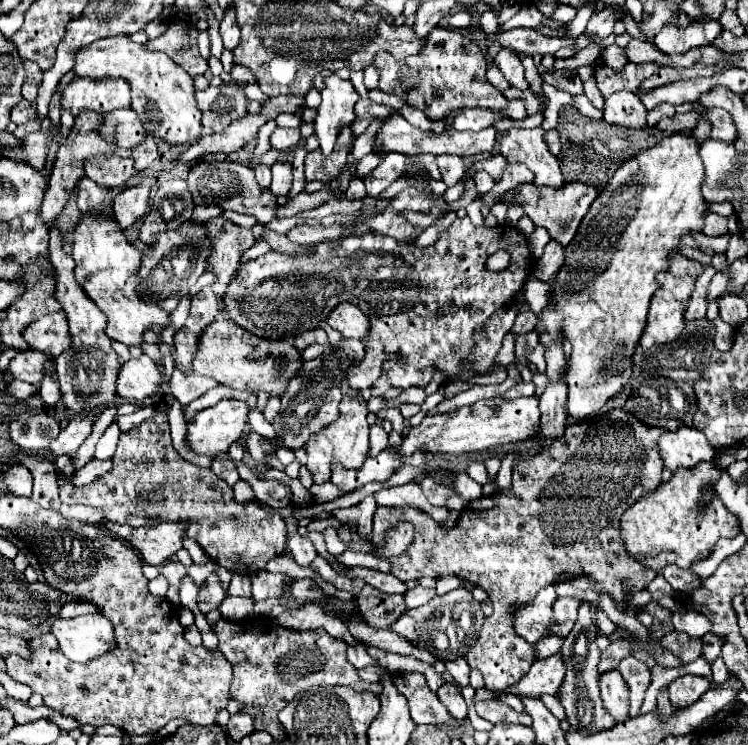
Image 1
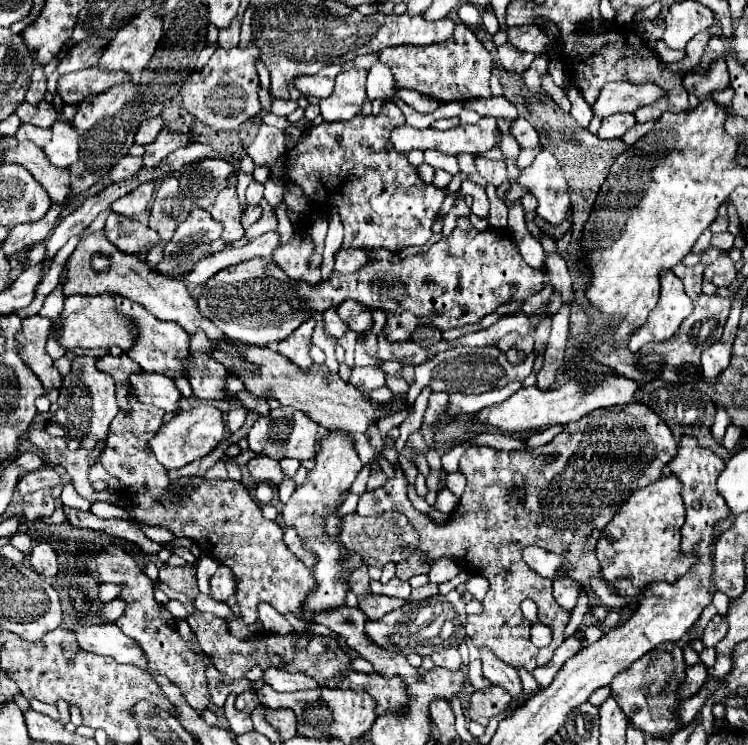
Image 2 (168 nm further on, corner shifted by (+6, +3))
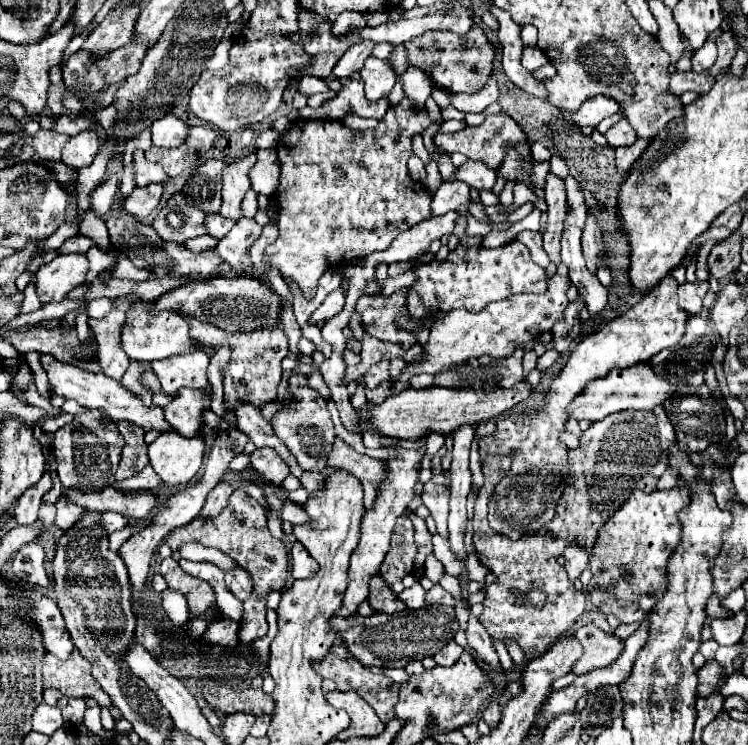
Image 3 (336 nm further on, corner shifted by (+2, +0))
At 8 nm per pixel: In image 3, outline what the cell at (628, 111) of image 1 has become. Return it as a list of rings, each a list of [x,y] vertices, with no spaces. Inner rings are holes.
[[[622,117],[614,127],[610,127],[608,131],[606,131],[606,141],[608,141],[608,145],[612,145],[612,147],[620,147],[620,145],[624,145],[624,147],[628,147],[628,145],[632,145],[634,141],[636,141],[636,131],[632,129],[632,125],[628,123],[628,119],[626,117]]]

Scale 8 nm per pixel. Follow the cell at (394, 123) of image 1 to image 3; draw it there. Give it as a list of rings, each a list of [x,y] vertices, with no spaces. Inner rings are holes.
[[[504,113],[490,115],[490,117],[484,119],[482,125],[478,125],[478,127],[464,127],[458,133],[436,133],[432,141],[434,141],[436,147],[440,147],[442,151],[446,151],[448,155],[460,151],[460,153],[464,153],[470,159],[484,161],[492,169],[498,169],[500,167],[500,163],[504,159],[504,153],[506,153],[506,147],[508,145],[514,145],[514,143],[522,143],[522,153],[530,157],[528,143],[526,143],[526,133],[518,127],[518,123],[510,115],[504,115]]]

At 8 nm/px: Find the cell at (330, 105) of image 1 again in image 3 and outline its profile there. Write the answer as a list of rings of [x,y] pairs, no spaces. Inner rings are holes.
[[[368,57],[358,73],[364,79],[364,93],[368,101],[378,101],[386,97],[396,83],[396,73],[392,71],[392,67],[376,57]]]

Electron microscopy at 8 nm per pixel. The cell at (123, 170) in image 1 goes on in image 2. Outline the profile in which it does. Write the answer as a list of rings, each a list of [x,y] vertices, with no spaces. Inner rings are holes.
[[[124,156],[124,158],[110,170],[110,178],[112,178],[114,182],[118,182],[118,180],[124,180],[124,178],[134,176],[140,168],[142,168],[142,158]]]

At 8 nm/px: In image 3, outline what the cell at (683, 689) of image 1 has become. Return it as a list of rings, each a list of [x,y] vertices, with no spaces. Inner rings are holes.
[[[710,661],[704,667],[700,667],[696,675],[698,675],[698,691],[696,691],[696,695],[706,697],[712,691],[716,691],[716,685],[720,681],[720,665],[716,665],[716,661]]]

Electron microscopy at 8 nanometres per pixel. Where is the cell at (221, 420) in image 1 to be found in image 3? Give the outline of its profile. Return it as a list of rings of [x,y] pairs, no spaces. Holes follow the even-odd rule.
[[[166,431],[148,445],[150,465],[166,485],[190,483],[202,465],[204,451],[206,439],[202,433],[182,437],[176,431]]]

